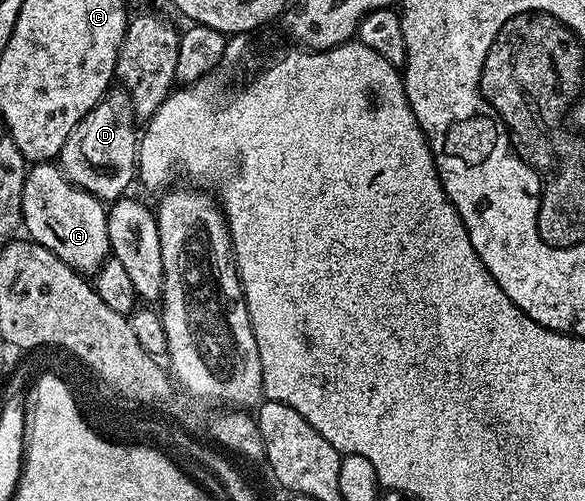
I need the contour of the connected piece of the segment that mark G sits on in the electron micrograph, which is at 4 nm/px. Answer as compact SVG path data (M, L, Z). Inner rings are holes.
M57 162L35 163L26 172L21 215L25 234L79 273L95 272L110 255L107 210L103 200L72 185Z

